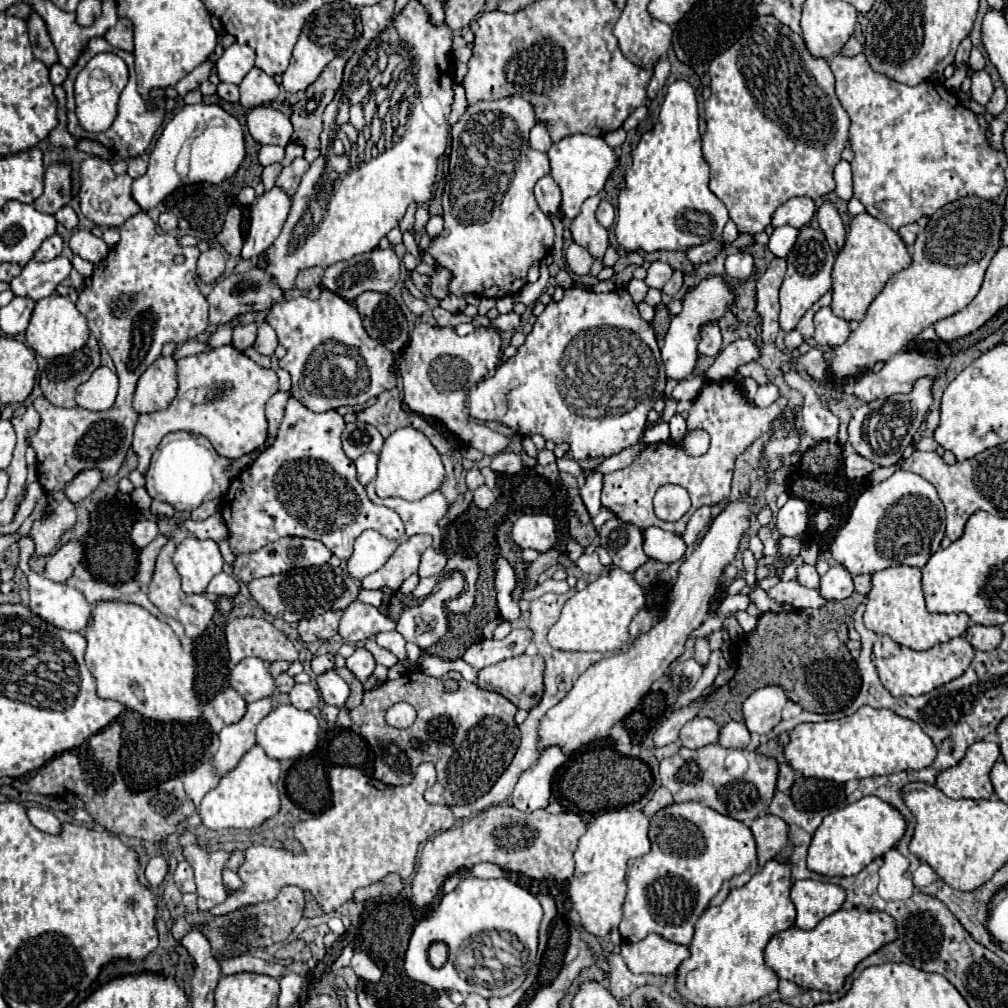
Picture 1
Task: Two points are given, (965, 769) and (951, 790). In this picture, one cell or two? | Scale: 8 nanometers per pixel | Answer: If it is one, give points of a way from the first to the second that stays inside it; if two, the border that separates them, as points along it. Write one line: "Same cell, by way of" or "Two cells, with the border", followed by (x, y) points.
Same cell, by way of (952, 778)

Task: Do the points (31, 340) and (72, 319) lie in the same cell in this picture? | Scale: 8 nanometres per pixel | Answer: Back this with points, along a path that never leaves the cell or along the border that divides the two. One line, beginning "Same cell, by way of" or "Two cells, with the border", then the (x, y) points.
Same cell, by way of (53, 333)

